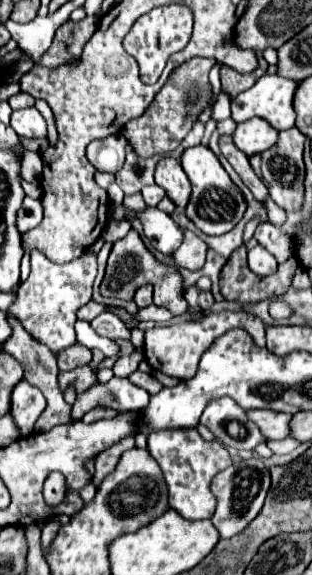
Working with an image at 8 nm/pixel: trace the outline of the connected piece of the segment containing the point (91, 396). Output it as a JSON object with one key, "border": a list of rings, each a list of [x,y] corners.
{"border":[[[112,377],[108,383],[98,383],[98,387],[76,397],[76,403],[72,405],[72,419],[82,419],[98,403],[116,411],[140,411],[148,405],[148,401],[150,395],[144,389],[132,385],[128,379]]]}

